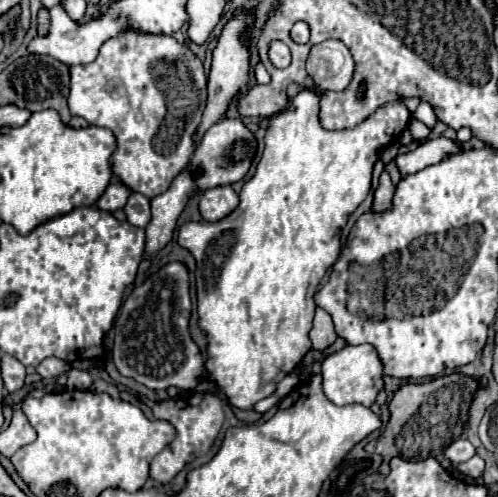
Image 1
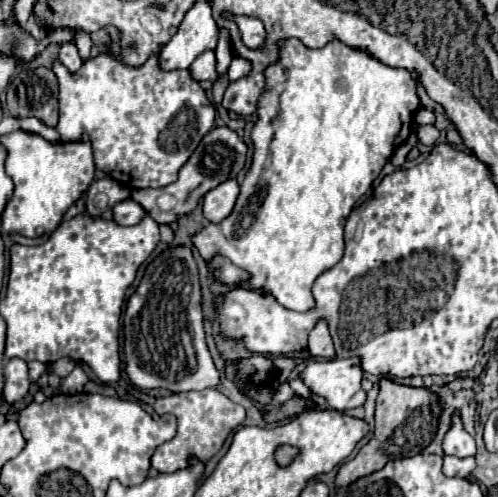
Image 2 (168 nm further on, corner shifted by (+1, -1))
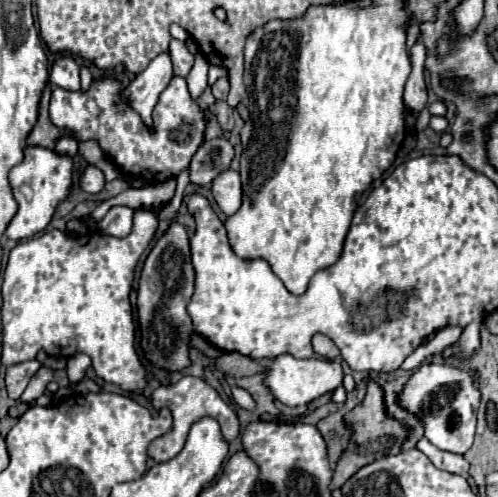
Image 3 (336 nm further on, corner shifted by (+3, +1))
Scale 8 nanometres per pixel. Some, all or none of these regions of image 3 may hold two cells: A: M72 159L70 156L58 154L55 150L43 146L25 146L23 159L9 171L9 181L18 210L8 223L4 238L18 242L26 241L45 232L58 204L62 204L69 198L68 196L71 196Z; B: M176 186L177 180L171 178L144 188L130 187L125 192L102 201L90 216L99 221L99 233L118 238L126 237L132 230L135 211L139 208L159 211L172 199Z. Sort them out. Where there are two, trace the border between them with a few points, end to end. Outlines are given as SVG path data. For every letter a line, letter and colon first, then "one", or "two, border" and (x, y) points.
A: one
B: two, border (135, 210), (127, 205), (114, 204), (98, 220)

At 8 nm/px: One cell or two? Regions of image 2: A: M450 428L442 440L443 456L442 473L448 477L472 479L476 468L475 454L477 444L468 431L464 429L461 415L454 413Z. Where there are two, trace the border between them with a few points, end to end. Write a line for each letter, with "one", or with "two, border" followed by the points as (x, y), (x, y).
A: two, border (445, 455), (460, 457), (474, 457)

